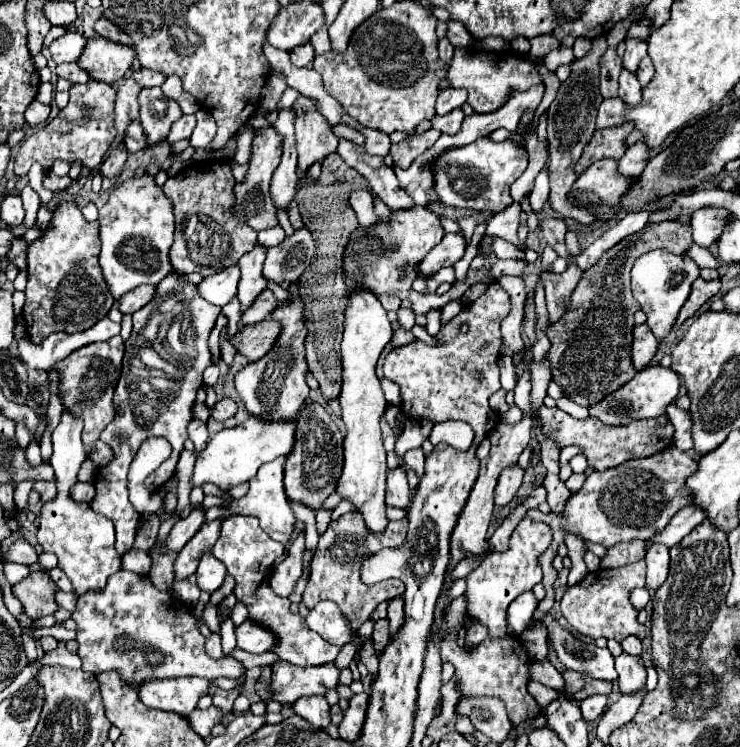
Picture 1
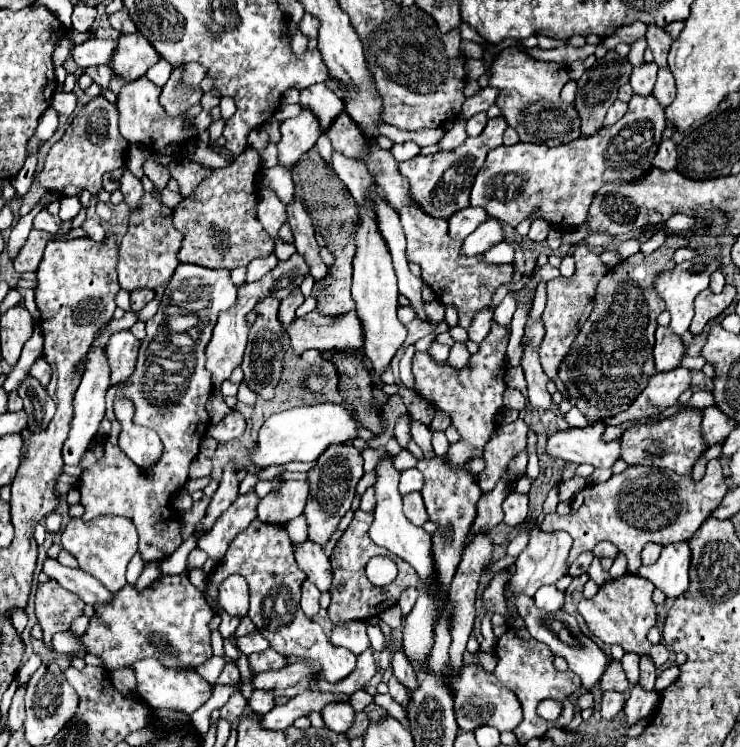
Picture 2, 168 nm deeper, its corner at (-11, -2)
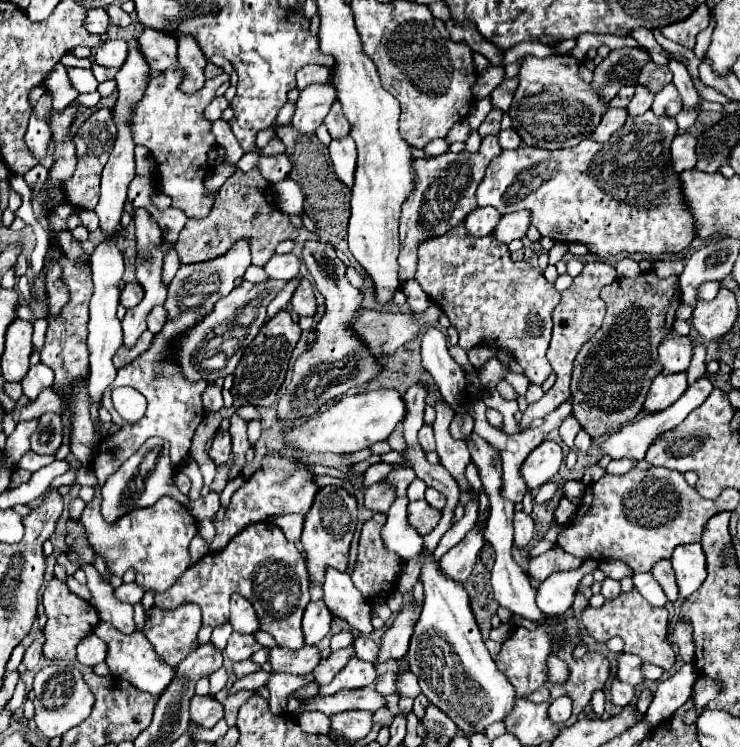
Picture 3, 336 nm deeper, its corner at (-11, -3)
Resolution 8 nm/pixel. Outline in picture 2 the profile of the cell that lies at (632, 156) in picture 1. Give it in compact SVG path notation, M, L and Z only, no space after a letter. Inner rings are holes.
M663 139L655 159L653 159L653 167L659 167L663 171L671 171L675 169L677 163L677 145L673 139Z

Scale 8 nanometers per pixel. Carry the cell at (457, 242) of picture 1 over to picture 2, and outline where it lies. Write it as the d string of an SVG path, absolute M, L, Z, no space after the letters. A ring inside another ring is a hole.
M487 219L483 225L479 225L479 229L475 233L471 233L465 243L463 243L463 253L465 255L477 255L477 253L485 253L489 251L493 245L505 241L503 235L503 227L497 219Z

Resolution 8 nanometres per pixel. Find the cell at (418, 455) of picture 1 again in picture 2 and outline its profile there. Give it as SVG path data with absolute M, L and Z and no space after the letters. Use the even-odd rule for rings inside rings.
M413 421L411 423L411 435L413 435L413 441L421 447L425 459L433 459L435 453L433 453L433 447L431 447L431 431L429 431L429 427L419 423L419 421Z

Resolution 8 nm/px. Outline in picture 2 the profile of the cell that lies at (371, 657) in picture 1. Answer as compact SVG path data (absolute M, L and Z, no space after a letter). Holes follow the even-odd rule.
M391 677L391 679L389 679L389 693L391 693L391 697L393 697L403 709L407 709L411 691L409 691L407 687L403 687L403 685L397 681L397 677Z

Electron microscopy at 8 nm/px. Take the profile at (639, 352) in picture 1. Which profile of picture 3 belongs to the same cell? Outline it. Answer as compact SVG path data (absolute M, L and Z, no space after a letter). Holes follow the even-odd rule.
M669 332L659 344L659 362L663 364L663 370L667 374L685 372L689 368L691 356L693 356L693 346L687 336Z

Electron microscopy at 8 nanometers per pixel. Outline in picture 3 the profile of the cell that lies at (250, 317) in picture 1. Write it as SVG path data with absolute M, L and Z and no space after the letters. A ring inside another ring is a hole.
M301 280L289 304L291 304L291 310L297 312L301 318L315 314L315 290L309 280Z

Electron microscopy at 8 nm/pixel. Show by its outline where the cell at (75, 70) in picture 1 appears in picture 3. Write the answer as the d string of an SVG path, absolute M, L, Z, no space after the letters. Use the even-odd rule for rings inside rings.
M93 64L91 70L93 70L93 74L95 74L95 78L97 78L99 82L103 82L103 80L113 80L115 74L117 74L117 68L103 68L103 66L99 66L99 64Z

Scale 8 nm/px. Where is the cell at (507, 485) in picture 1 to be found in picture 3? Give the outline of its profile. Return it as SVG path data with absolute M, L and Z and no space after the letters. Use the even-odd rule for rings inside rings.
M517 510L515 518L513 518L513 526L515 526L515 546L525 548L529 544L529 540L533 538L533 518L531 518L531 514Z

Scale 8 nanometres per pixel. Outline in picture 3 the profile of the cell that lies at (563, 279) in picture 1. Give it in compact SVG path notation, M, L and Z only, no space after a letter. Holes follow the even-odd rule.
M587 262L583 272L577 278L573 278L573 284L567 290L561 292L561 300L553 310L553 338L551 338L551 344L549 344L549 350L547 350L547 360L549 360L553 372L557 374L557 380L555 380L553 388L543 396L543 400L529 406L529 408L535 408L533 410L535 414L525 412L531 418L545 416L545 414L553 412L553 408L557 408L561 402L567 402L571 398L571 392L569 392L569 380L571 378L569 376L571 376L571 370L573 370L573 358L577 356L579 348L601 328L601 320L605 316L605 302L601 300L599 290L605 284L611 284L615 278L617 278L617 274L615 274L615 268L611 264L607 264L607 262ZM545 406L549 406L549 412L541 410Z

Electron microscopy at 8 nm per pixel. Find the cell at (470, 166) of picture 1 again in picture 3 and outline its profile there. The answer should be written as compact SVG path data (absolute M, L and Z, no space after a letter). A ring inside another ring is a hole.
M647 110L641 116L629 116L627 122L621 126L621 130L617 134L613 134L607 142L595 142L591 138L579 142L573 148L565 148L565 150L539 150L539 148L531 148L521 144L515 150L503 150L495 160L491 160L491 164L487 166L487 172L477 188L477 204L479 206L493 206L495 210L503 212L503 214L511 214L517 210L529 210L531 212L531 224L547 238L553 238L557 242L583 242L589 252L597 254L597 256L615 256L619 252L647 252L653 258L659 258L661 254L675 254L681 252L685 246L691 244L693 236L693 220L691 220L691 212L687 212L687 208L683 208L683 196L679 192L679 178L677 174L671 170L671 154L669 154L669 146L671 140L677 134L677 124L675 118L667 118L667 116L655 116L651 110Z

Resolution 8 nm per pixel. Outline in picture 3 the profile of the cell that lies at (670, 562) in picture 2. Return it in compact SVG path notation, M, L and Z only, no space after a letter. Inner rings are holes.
M681 544L671 554L671 564L677 576L679 596L687 598L691 596L705 580L705 556L701 550L701 544Z

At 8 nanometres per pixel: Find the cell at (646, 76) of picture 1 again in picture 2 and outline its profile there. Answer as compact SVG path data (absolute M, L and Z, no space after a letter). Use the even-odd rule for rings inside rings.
M659 69L659 75L657 75L657 83L655 83L655 89L653 89L653 97L659 101L661 107L667 107L673 103L675 99L675 79L671 75L669 69Z

